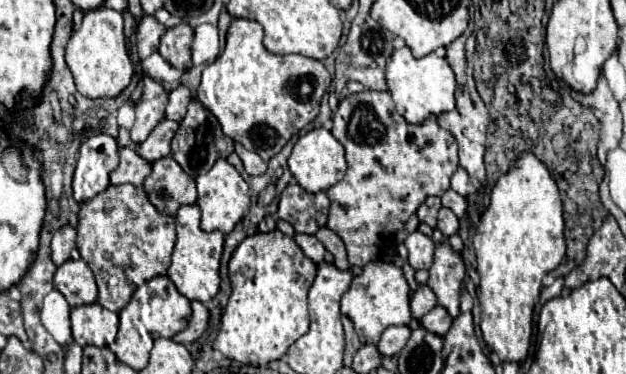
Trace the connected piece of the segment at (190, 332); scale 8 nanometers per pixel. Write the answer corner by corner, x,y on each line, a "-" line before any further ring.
193,301
191,307
193,307
193,315
191,315
191,319
189,319
189,325
187,325
185,331
181,331
181,333
177,333
177,335
173,337
175,343
191,345
191,343
197,341
197,339
205,333
205,329
207,329
207,323
209,323
209,311
207,311
207,307
205,307
201,301

